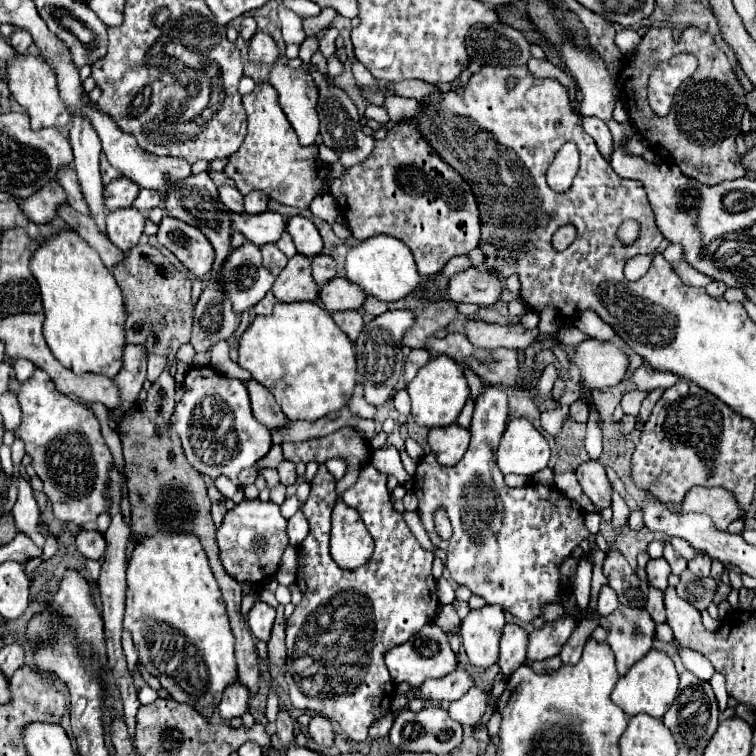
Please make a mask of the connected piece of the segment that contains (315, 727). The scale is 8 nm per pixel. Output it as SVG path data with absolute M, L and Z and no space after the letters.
M314 714L310 724L308 724L308 734L322 746L330 746L332 740L334 740L334 726L328 718L320 716L320 714Z

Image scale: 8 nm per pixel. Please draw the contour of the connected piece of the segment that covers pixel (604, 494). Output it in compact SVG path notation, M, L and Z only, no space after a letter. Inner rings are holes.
M598 460L582 462L576 468L576 476L578 476L578 482L580 482L584 494L588 494L588 498L598 508L610 506L610 482L608 482L608 476L604 472L606 470Z

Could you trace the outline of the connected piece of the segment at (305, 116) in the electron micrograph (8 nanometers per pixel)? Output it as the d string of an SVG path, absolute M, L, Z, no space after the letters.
M274 66L270 84L278 92L278 102L298 134L302 146L312 146L318 136L318 86L308 70Z

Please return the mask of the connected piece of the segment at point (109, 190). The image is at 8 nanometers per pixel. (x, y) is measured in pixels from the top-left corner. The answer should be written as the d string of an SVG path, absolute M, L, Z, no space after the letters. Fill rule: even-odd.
M116 178L104 188L106 196L106 208L108 210L120 210L120 208L132 208L132 202L136 200L140 192L140 186L136 186L128 178Z

